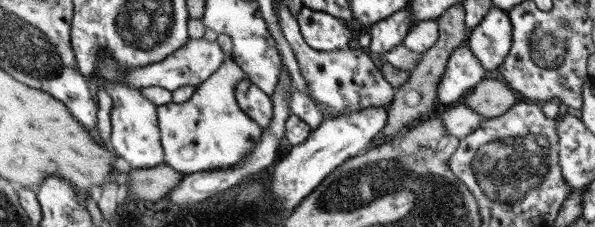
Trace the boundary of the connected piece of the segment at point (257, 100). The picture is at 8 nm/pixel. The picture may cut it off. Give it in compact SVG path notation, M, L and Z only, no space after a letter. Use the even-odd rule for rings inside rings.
M243 78L238 83L235 95L239 107L251 116L262 127L262 130L265 130L273 115L271 96L261 91L248 78Z

